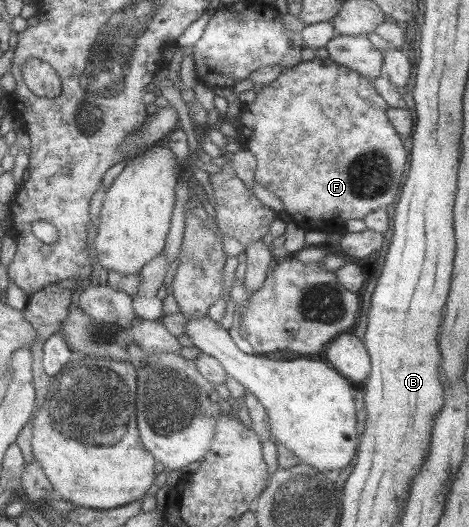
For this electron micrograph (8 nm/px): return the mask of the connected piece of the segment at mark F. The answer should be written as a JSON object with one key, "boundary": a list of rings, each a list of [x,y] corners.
{"boundary":[[[314,57],[284,69],[272,82],[263,85],[254,101],[242,107],[239,142],[256,158],[255,181],[280,198],[290,220],[305,231],[336,233],[344,229],[347,220],[363,220],[372,211],[387,209],[400,192],[408,152],[388,118],[388,108],[373,79],[340,66],[330,57]]]}

